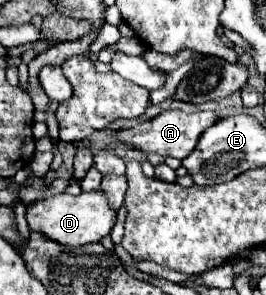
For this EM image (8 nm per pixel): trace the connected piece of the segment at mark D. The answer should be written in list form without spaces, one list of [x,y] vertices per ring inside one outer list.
[[[82,192],[80,196],[58,194],[48,196],[46,200],[38,200],[26,208],[26,222],[30,232],[40,232],[48,240],[54,240],[62,246],[78,248],[90,242],[98,242],[108,236],[112,226],[116,224],[116,212],[108,206],[104,192]]]

